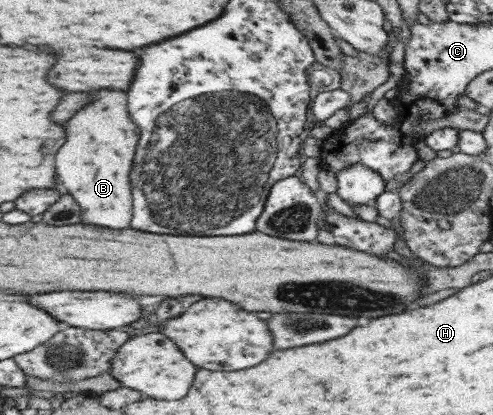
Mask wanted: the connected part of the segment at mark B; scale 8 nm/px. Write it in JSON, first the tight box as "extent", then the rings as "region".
{"extent":[57,90,140,230],"region":[[[99,90],[95,94],[97,98],[65,124],[69,126],[69,142],[57,154],[57,172],[81,205],[83,222],[119,230],[129,226],[134,214],[132,171],[140,126],[129,112],[127,92]]]}

